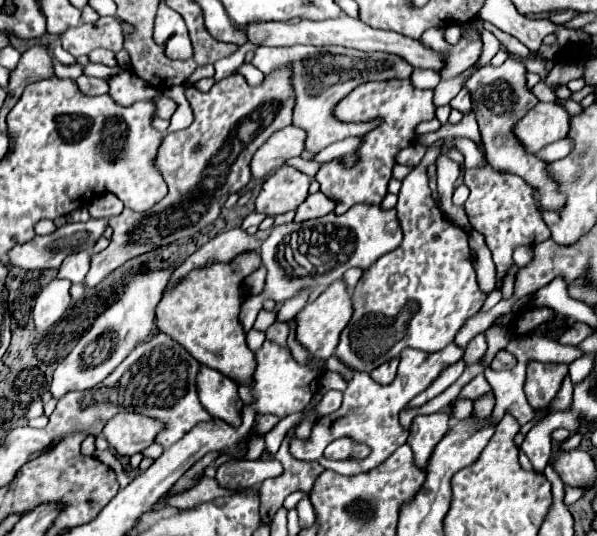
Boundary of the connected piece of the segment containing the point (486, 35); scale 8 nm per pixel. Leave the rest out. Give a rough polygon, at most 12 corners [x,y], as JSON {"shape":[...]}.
{"shape":[[489,30],[481,32],[481,56],[477,68],[487,62],[499,52],[501,48]]}

